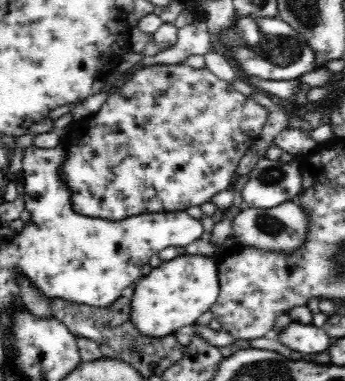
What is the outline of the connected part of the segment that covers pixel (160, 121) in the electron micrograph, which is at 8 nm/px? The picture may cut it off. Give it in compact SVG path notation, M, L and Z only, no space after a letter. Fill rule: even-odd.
M187 63L183 65L151 65L143 67L125 87L121 87L115 95L111 95L103 107L93 115L85 117L83 121L75 121L69 129L69 133L63 139L65 147L65 161L59 167L59 179L61 185L71 193L71 207L79 215L87 215L89 219L103 219L103 221L123 221L131 219L135 215L151 215L151 213L175 213L175 211L187 211L191 207L201 207L203 203L211 201L211 197L223 189L229 189L235 183L235 173L241 163L241 159L249 153L249 149L257 143L259 135L263 133L267 123L267 109L257 103L253 97L241 95L237 89L233 89L231 83L217 79L207 69L193 69Z

